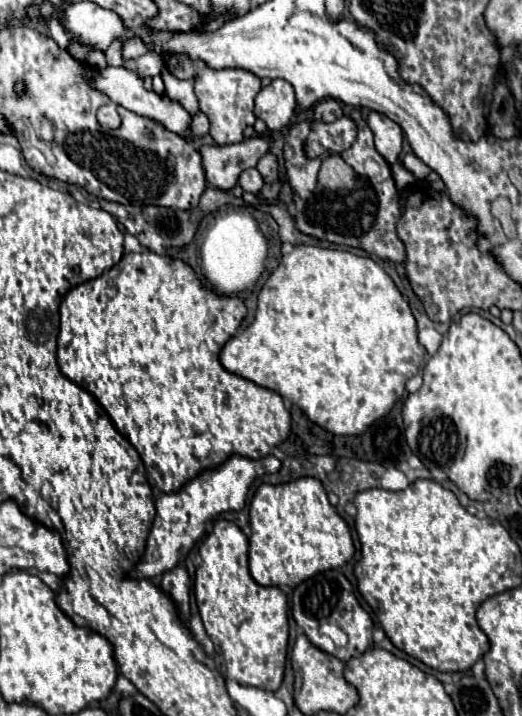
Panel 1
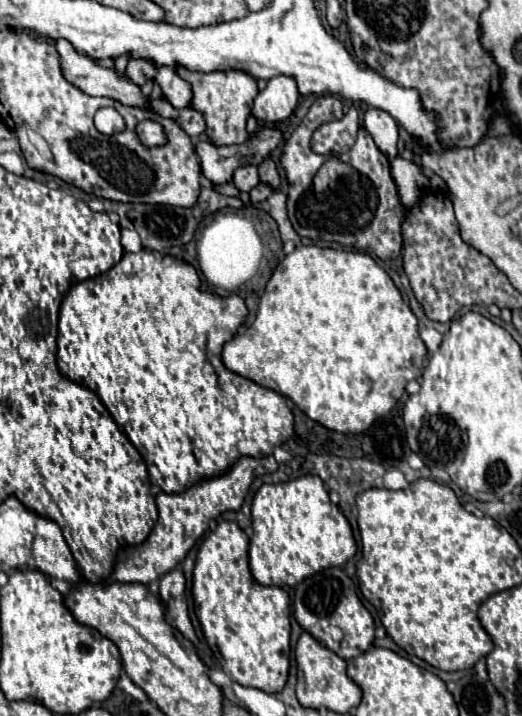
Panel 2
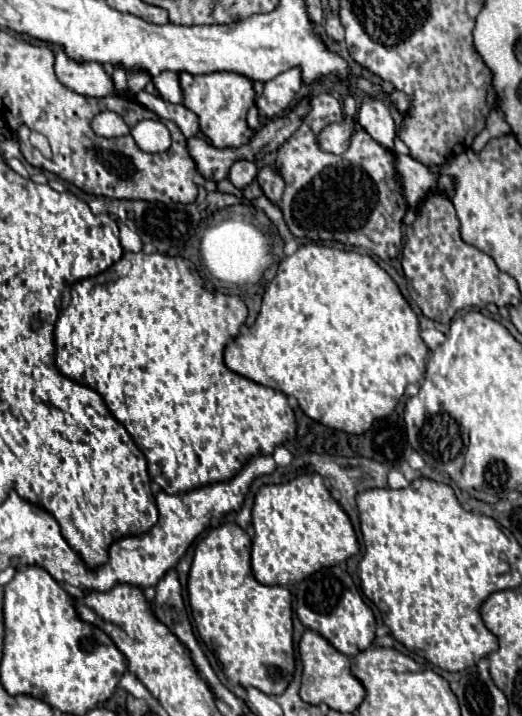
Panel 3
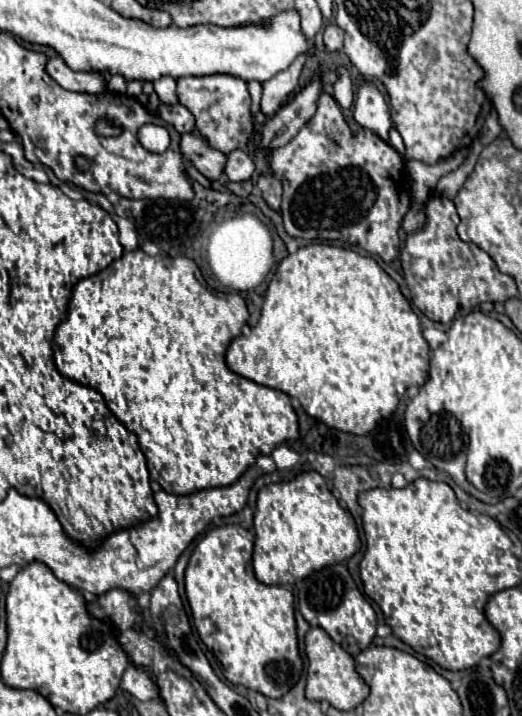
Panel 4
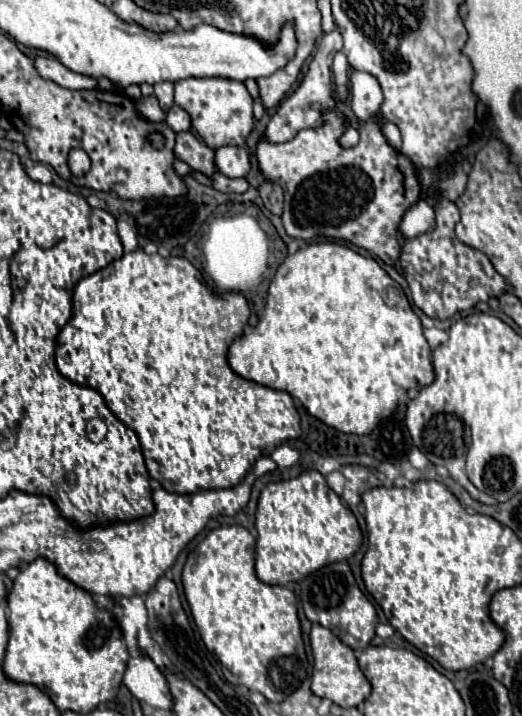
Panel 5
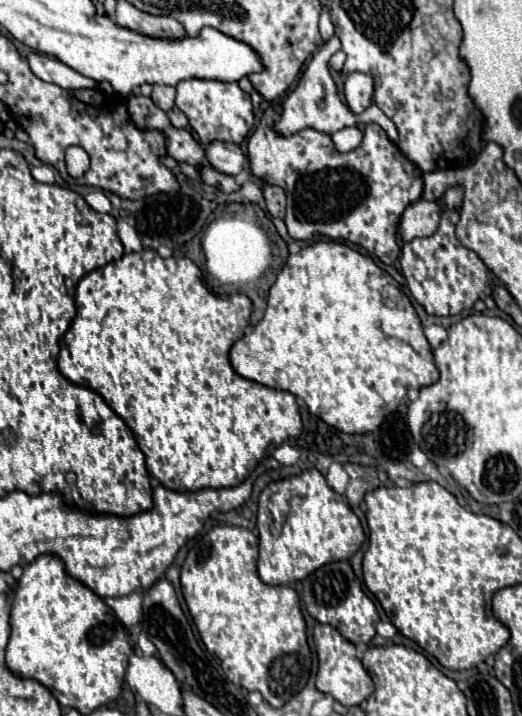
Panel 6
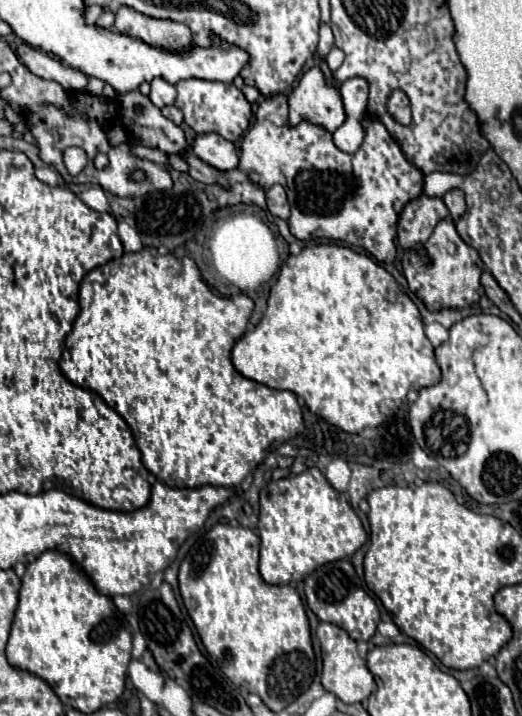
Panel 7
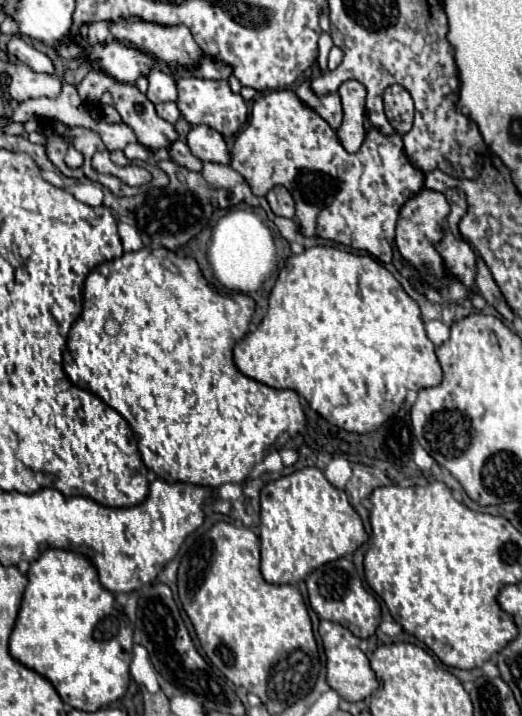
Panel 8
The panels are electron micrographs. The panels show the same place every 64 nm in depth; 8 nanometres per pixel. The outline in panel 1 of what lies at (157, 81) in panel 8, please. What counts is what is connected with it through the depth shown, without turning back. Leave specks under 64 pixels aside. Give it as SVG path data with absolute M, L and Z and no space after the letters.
M162 70L162 80L164 80L164 94L172 100L178 102L186 112L196 114L198 110L198 100L194 96L194 88L190 80L178 80L172 76L168 70Z

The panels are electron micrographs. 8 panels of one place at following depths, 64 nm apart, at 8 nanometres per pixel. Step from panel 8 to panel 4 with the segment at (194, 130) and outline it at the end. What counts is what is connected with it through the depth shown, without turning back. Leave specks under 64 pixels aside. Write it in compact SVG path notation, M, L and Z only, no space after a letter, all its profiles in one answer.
M232 150L226 154L226 164L224 164L224 174L232 182L242 182L250 180L254 172L254 162L244 150Z

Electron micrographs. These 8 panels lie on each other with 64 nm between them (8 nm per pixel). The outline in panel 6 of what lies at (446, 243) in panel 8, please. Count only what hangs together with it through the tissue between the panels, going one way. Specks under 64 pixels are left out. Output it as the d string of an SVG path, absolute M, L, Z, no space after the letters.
M444 210L438 230L428 238L416 238L402 248L402 274L408 280L412 296L434 316L456 316L462 310L474 306L476 300L484 300L492 294L492 274L476 252L464 248L456 234L458 212Z

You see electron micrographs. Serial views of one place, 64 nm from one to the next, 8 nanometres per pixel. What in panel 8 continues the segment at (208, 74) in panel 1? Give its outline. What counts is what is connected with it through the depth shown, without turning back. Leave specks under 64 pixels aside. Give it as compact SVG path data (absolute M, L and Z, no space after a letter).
M198 76L178 78L178 100L176 100L182 116L192 124L208 124L218 130L222 136L234 136L240 126L248 120L248 108L240 94L234 94L226 80L206 80Z

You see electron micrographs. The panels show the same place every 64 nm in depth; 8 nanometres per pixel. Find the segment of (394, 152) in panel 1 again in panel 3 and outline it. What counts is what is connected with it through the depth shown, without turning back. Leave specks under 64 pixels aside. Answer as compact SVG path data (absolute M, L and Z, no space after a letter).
M364 96L360 110L356 114L358 124L362 124L362 128L382 146L386 148L394 148L394 136L396 136L396 124L390 116L388 106L380 100L380 98L372 98L372 96Z

